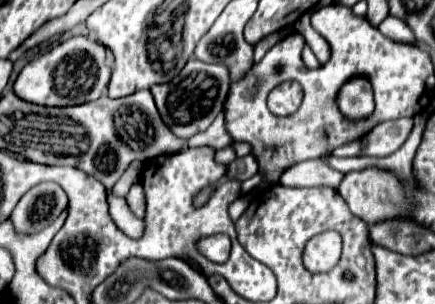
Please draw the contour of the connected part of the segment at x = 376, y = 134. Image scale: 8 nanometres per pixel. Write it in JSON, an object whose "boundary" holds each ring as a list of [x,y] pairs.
{"boundary":[[[401,118],[393,122],[383,122],[365,138],[355,140],[331,152],[331,156],[389,156],[403,146],[413,128],[413,118]]]}

